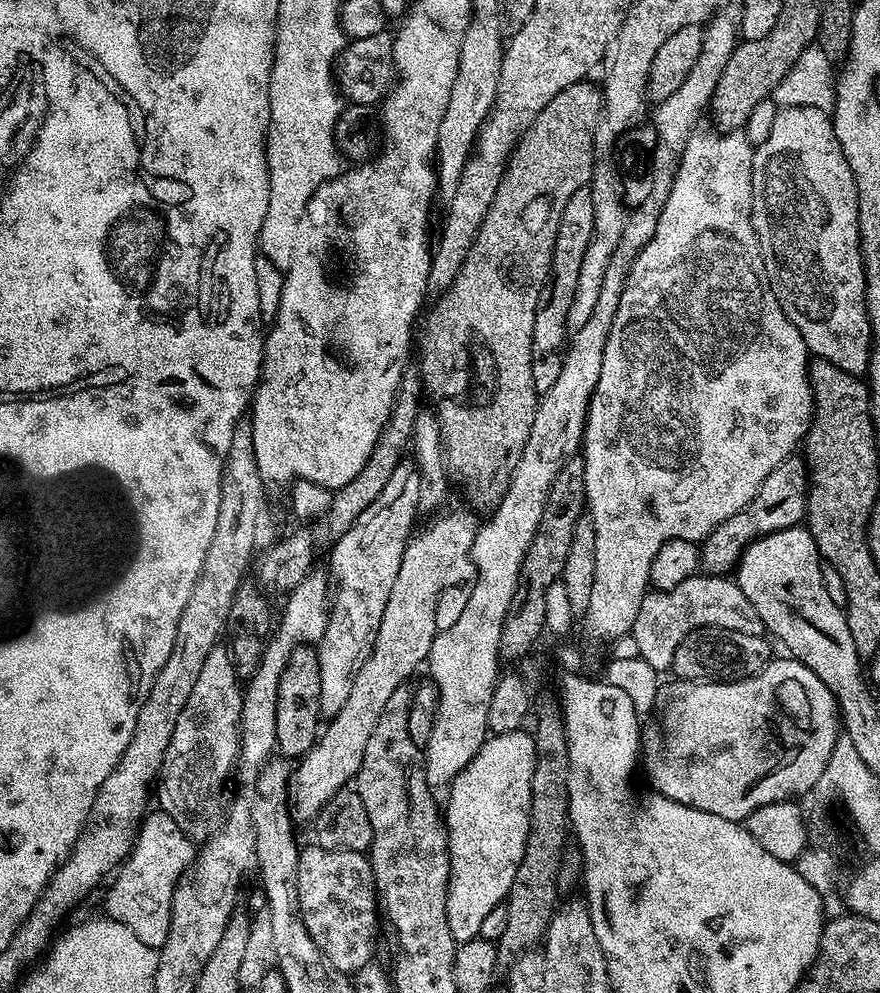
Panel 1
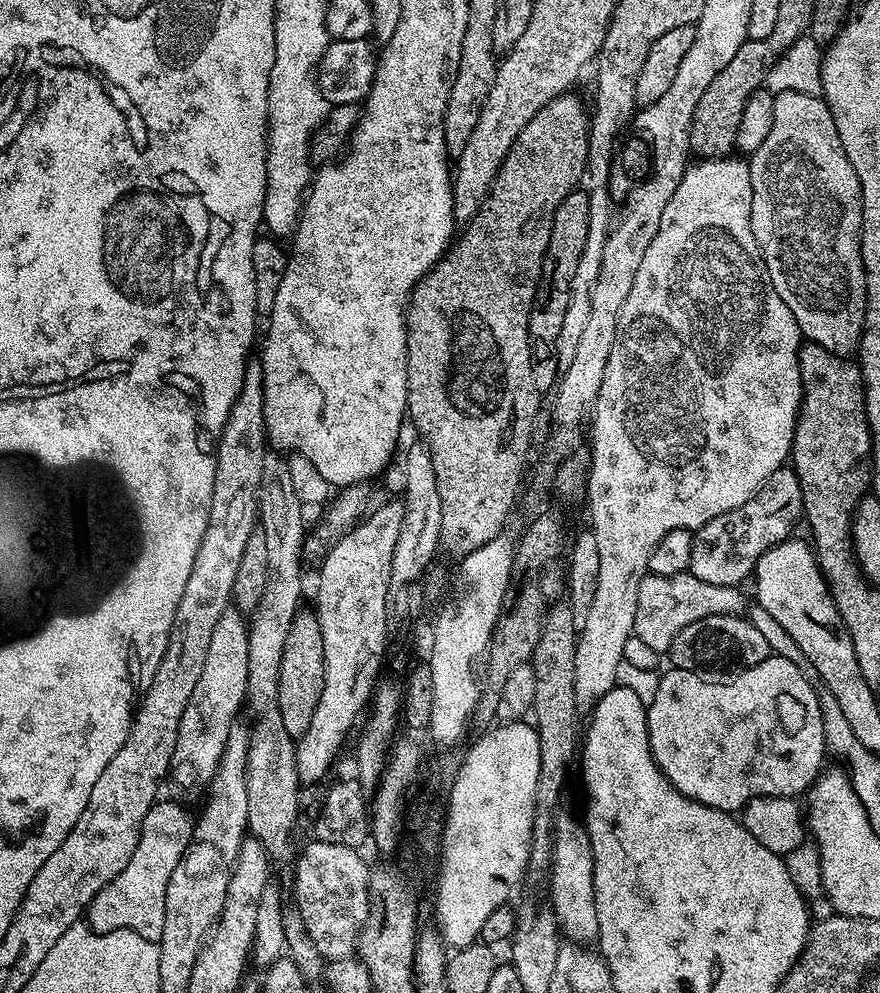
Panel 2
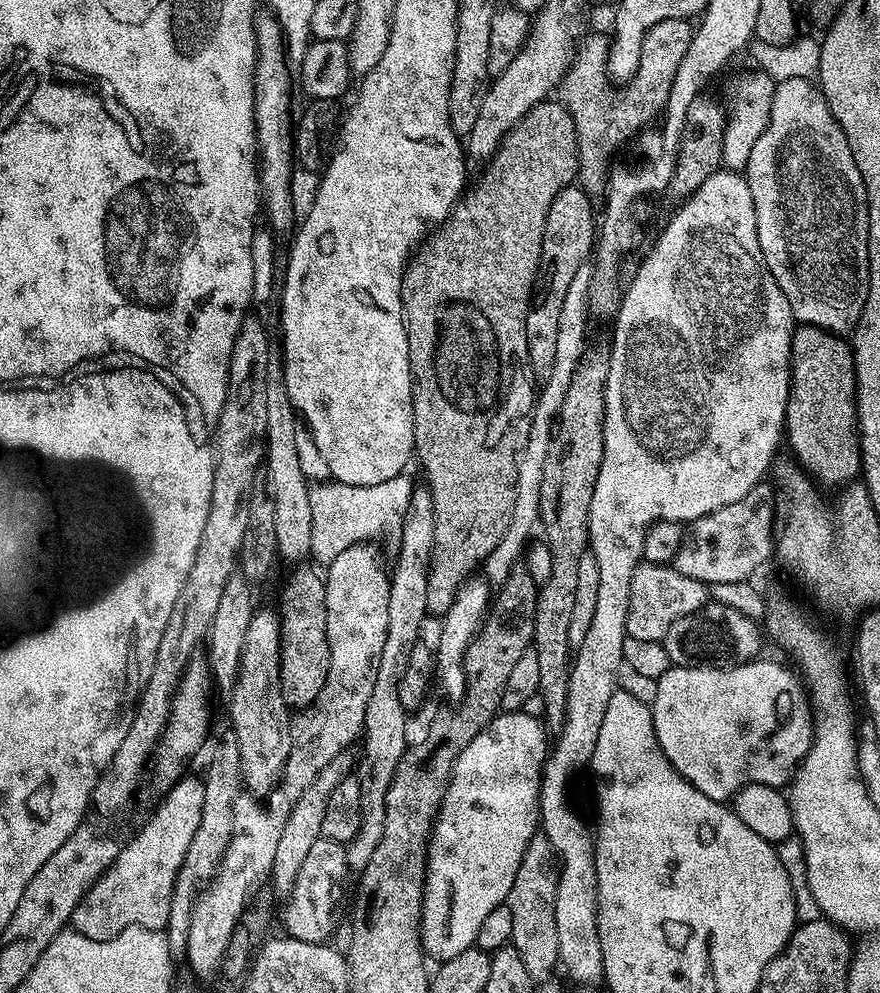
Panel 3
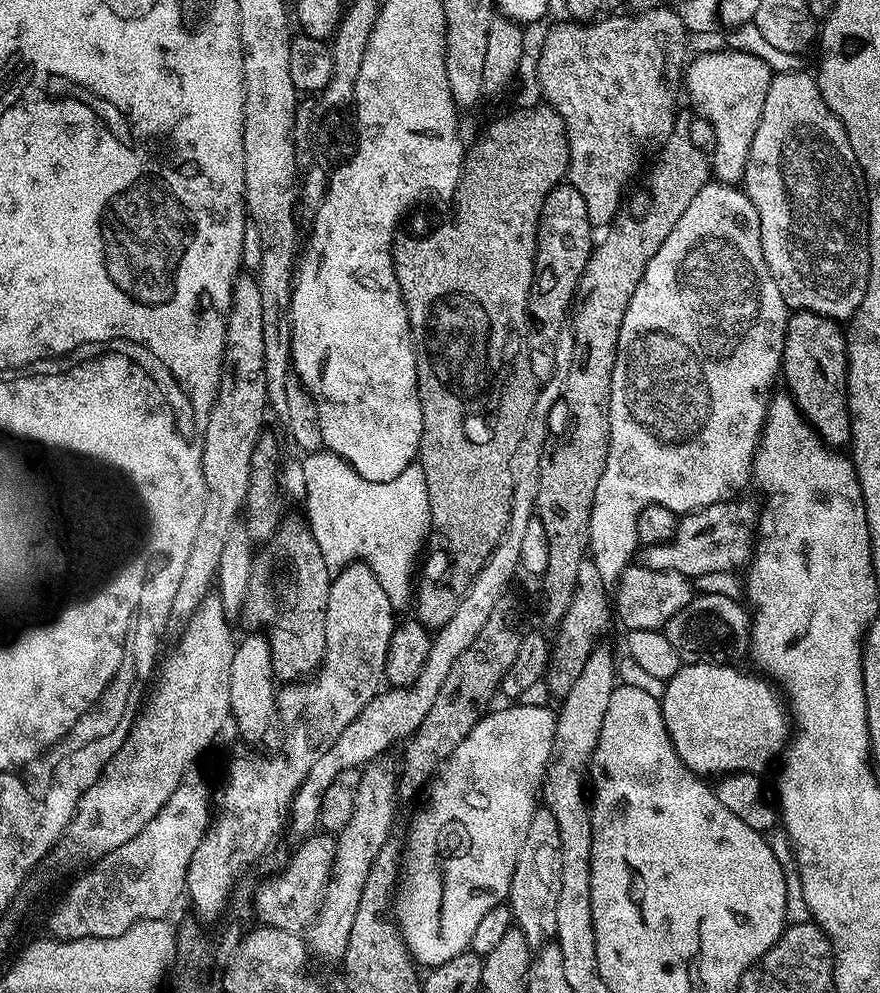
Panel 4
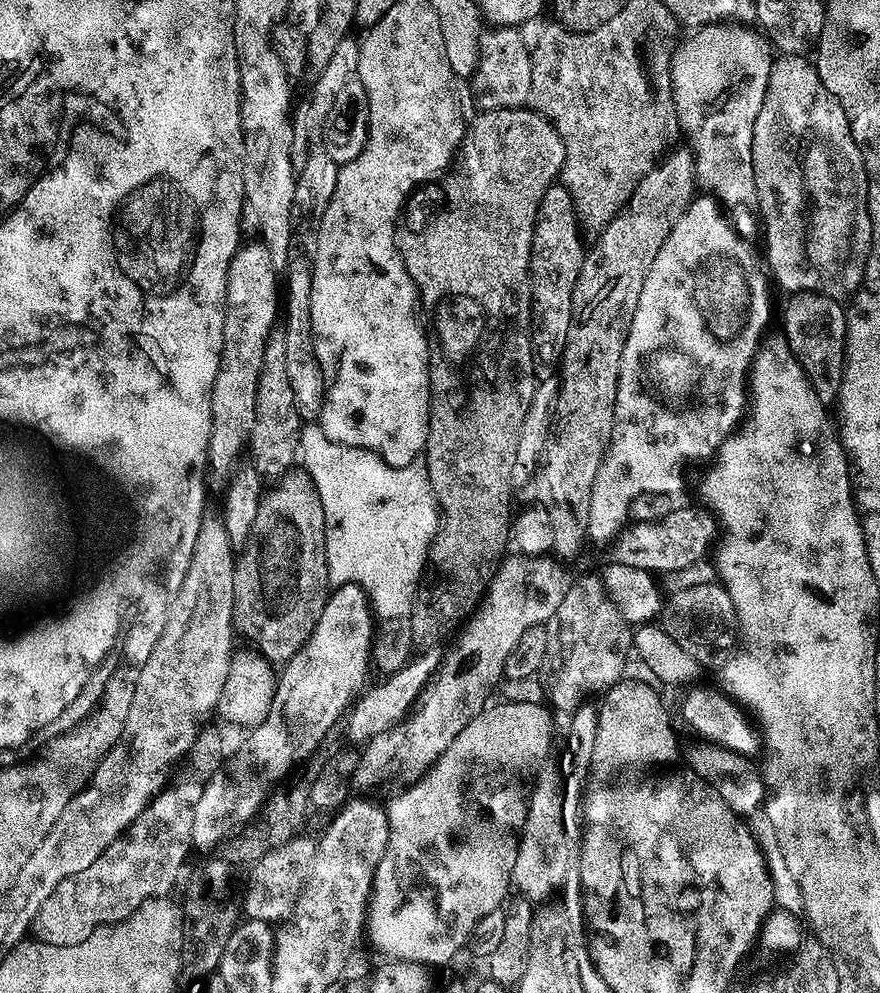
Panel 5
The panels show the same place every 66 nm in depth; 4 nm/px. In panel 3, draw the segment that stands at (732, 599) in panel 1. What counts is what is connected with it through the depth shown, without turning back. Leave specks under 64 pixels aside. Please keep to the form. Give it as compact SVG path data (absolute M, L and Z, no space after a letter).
M641 562L634 570L634 578L630 578L630 610L624 625L628 635L634 638L663 641L666 630L670 630L678 618L694 614L694 610L709 603L709 600L709 585L686 578L686 574L674 566Z

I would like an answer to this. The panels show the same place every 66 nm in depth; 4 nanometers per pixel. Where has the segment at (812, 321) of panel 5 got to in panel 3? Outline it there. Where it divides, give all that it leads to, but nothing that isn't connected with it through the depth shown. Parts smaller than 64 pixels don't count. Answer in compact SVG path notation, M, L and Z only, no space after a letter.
M800 324L793 331L792 345L792 381L786 406L784 431L786 442L792 446L795 463L817 485L839 489L847 486L861 475L860 467L860 430L856 417L856 367L852 357L852 345L847 339L816 325Z

